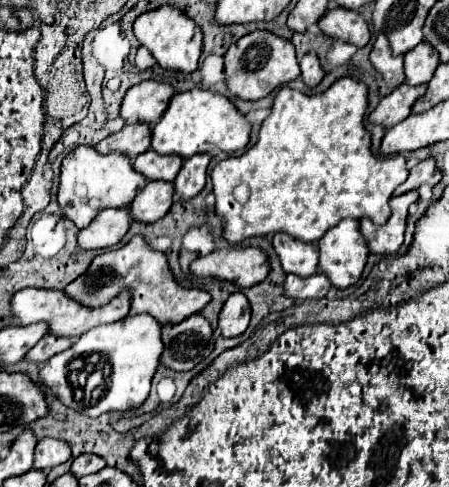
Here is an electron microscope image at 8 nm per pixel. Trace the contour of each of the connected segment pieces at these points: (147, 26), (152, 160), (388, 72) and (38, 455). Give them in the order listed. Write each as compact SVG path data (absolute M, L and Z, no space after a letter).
M159 7L151 13L143 13L141 17L137 17L133 31L139 43L145 45L153 53L153 57L163 69L175 69L175 71L185 71L185 73L191 73L197 69L201 49L203 49L203 33L197 27L197 23L189 19L185 13L181 13L179 9Z
M153 149L135 157L135 171L143 173L147 179L173 181L183 165L179 155L159 155Z
M385 33L377 35L377 41L373 45L373 51L369 55L373 67L383 75L385 83L389 87L399 87L405 81L405 73L403 73L403 55L393 55L389 41L385 37Z
M41 439L35 447L33 469L47 471L71 459L71 447L59 439Z

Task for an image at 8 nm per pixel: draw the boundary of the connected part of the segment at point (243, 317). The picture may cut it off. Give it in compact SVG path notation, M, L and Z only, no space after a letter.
M231 293L221 311L221 329L225 337L241 335L251 319L251 307L243 293Z

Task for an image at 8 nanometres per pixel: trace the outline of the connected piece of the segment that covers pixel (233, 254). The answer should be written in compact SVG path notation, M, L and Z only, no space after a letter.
M227 247L199 257L191 263L191 271L199 277L219 277L237 287L253 287L261 283L269 271L269 257L257 247Z

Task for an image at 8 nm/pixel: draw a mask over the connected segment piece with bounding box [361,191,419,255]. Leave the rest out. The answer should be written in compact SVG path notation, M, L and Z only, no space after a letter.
M409 191L399 197L391 199L391 209L393 215L391 219L383 225L377 227L371 219L361 219L361 233L367 239L369 251L371 253L397 253L401 243L403 243L403 231L405 231L405 221L407 221L407 207L419 199L419 191Z

